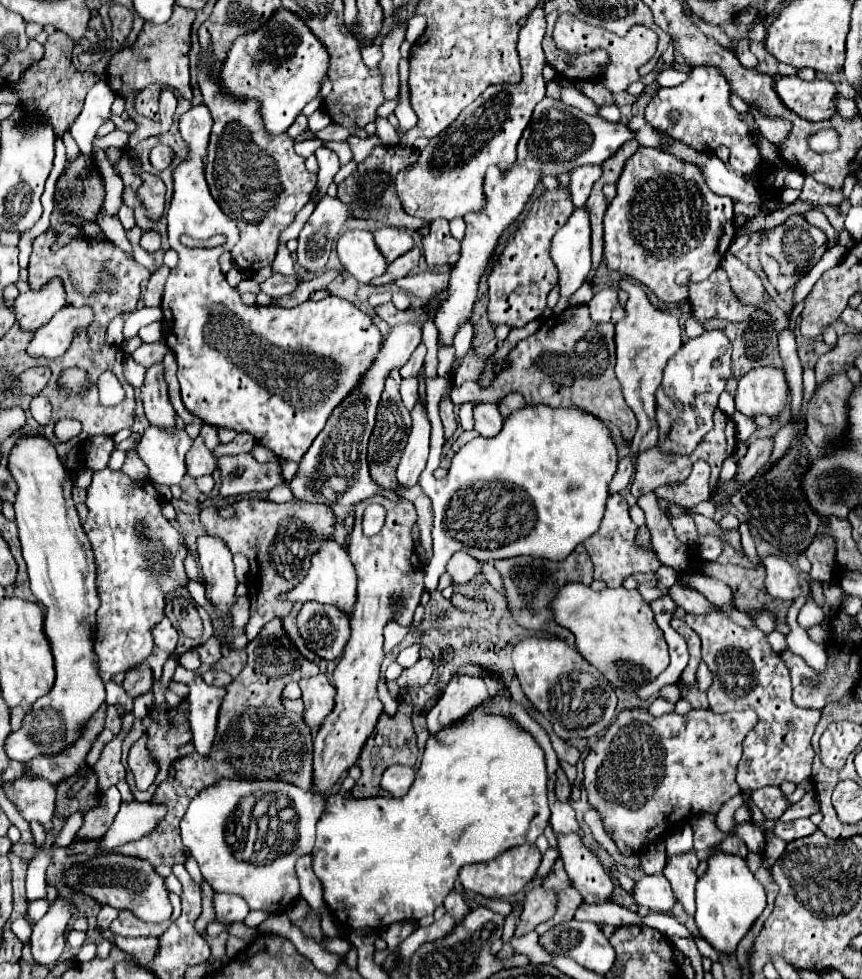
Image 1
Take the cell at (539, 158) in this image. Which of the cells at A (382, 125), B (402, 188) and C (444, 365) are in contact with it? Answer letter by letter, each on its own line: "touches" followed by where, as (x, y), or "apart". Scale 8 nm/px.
A: apart
B: touches (497, 165)
C: touches (445, 345)

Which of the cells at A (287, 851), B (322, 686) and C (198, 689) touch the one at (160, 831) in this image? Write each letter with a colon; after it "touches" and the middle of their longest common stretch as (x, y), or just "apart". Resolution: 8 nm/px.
A: touches (232, 779)
B: touches (305, 723)
C: touches (214, 728)

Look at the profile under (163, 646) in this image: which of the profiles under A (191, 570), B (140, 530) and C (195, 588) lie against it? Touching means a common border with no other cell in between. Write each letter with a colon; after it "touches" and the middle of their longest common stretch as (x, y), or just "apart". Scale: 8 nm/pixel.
A: apart
B: touches (152, 637)
C: apart

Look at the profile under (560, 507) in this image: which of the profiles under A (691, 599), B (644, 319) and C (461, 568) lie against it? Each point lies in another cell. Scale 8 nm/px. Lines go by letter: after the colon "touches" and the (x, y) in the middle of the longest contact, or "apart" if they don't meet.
A: apart
B: touches (611, 477)
C: touches (465, 552)

